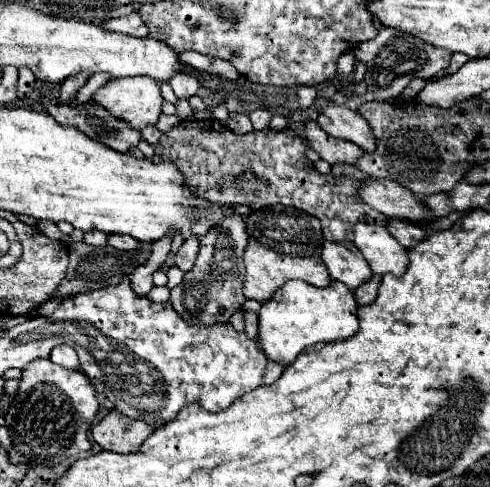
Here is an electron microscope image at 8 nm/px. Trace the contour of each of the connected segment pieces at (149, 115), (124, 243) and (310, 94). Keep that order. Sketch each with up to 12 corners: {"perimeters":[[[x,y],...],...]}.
{"perimeters":[[[148,76],[116,78],[92,98],[142,130],[156,124],[162,94]],[[110,234],[108,244],[124,252],[140,250],[140,242],[126,234]],[[299,86],[297,99],[301,108],[313,105],[317,91],[311,86]]]}

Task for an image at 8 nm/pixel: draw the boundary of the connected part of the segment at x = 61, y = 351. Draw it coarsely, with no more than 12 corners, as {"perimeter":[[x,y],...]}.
{"perimeter":[[66,344],[56,346],[50,354],[54,364],[80,370],[76,352]]}

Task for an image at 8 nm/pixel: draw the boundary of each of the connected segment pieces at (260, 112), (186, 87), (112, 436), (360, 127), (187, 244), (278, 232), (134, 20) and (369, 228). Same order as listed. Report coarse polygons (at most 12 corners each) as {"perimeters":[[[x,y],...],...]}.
{"perimeters":[[[256,109],[249,115],[254,130],[268,128],[272,113]],[[190,72],[170,80],[176,98],[198,94],[200,80]],[[114,408],[92,428],[104,450],[128,454],[156,426]],[[324,88],[318,126],[340,140],[358,144],[364,152],[378,148],[370,124],[346,106],[334,106]],[[196,238],[184,240],[176,252],[176,266],[188,272],[198,256]],[[294,210],[246,218],[244,296],[288,280],[332,280],[320,220]],[[138,12],[108,20],[112,32],[148,36],[148,26]],[[356,224],[354,244],[374,274],[402,276],[408,250],[378,224]]]}

